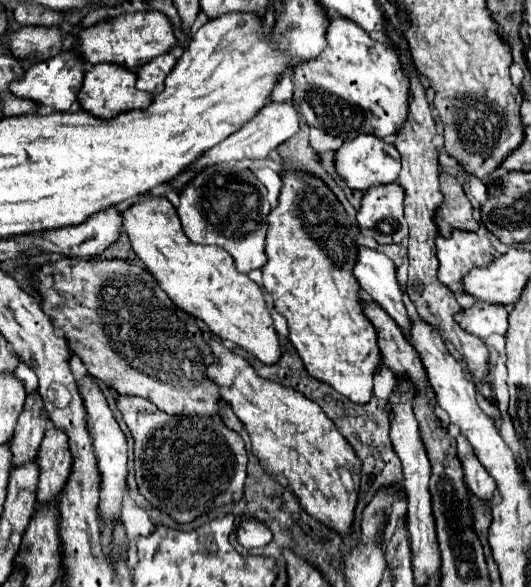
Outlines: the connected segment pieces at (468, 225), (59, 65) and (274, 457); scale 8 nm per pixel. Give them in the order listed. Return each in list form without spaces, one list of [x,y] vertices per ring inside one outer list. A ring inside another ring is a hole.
[[[441,172],[441,192],[443,192],[443,204],[439,204],[435,212],[435,224],[443,236],[447,236],[453,228],[459,230],[477,230],[479,222],[473,218],[473,208],[463,192],[463,188],[457,184],[457,180]]]
[[[65,50],[55,58],[33,64],[19,80],[13,80],[9,88],[19,98],[33,100],[39,106],[51,106],[57,112],[67,112],[69,106],[77,100],[77,92],[81,90],[83,74],[85,74],[85,62],[71,50]]]
[[[211,334],[205,340],[211,344],[215,356],[207,376],[219,386],[221,400],[227,402],[243,422],[251,438],[251,450],[263,470],[273,478],[285,476],[307,514],[347,536],[351,532],[361,470],[353,448],[315,402],[293,388],[261,378],[245,356],[225,348],[221,342],[213,340]]]

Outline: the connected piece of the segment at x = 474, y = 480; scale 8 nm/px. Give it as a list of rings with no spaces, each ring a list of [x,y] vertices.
[[[459,434],[455,438],[455,442],[457,442],[457,456],[459,456],[459,460],[463,464],[463,472],[465,472],[465,484],[469,486],[469,490],[475,496],[491,500],[493,492],[497,490],[495,480],[483,468],[483,464],[477,460],[477,456],[475,456],[475,452],[473,452],[473,448],[465,436]]]

